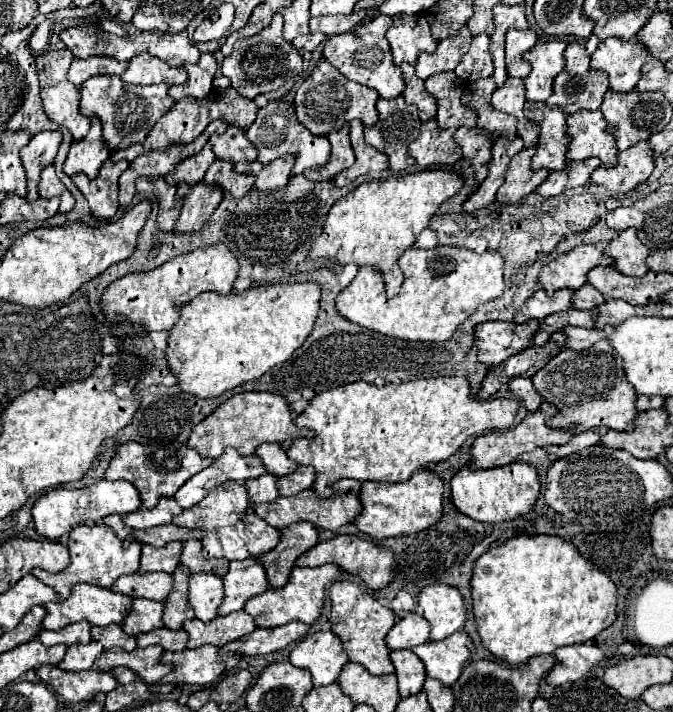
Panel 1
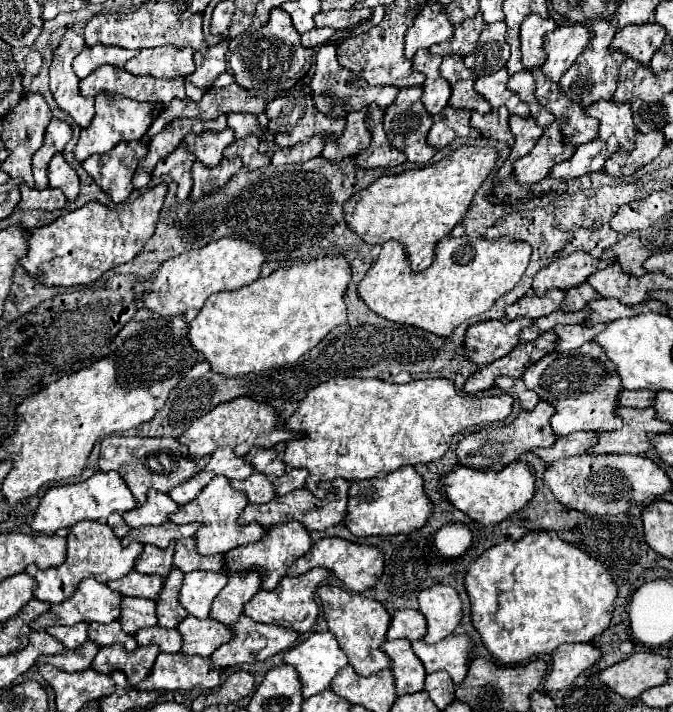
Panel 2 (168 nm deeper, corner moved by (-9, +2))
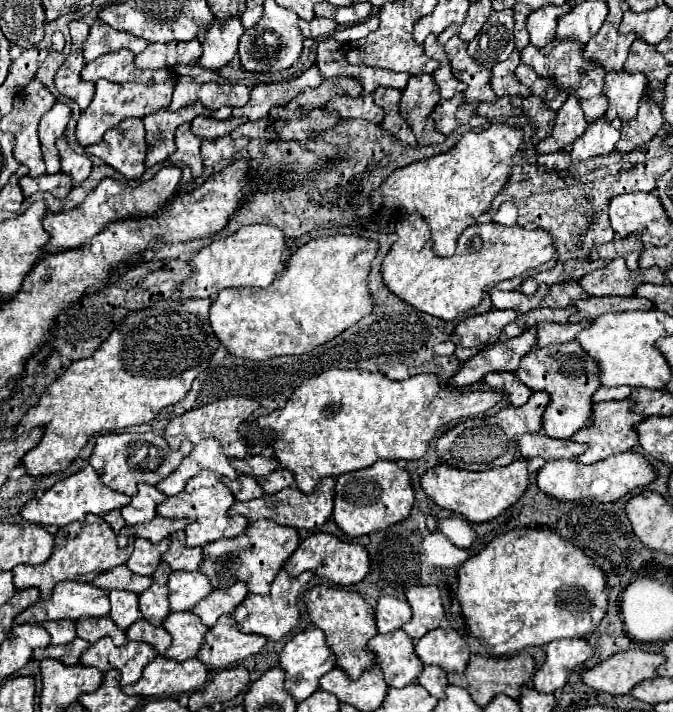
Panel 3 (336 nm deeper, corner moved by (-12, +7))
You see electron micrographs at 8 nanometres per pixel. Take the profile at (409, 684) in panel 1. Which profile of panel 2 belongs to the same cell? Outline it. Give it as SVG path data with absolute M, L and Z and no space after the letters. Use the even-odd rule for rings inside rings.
M385 640L381 650L391 658L391 670L395 678L395 686L399 694L415 694L423 690L425 684L425 668L421 660L413 654L411 644L407 640Z

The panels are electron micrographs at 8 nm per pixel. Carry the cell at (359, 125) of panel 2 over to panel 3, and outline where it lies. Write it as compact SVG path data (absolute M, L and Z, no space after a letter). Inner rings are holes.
M336 97L332 99L332 103L328 105L328 111L340 115L340 119L368 119L370 123L382 123L384 119L384 111L380 111L380 107L374 105L372 97Z

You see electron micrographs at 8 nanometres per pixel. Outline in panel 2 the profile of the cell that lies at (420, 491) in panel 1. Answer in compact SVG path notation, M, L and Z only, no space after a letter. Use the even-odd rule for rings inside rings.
M405 466L395 472L389 472L383 478L351 482L345 526L349 528L351 534L359 538L383 534L407 534L425 526L431 510L433 504L425 496L421 476L413 470L413 466Z

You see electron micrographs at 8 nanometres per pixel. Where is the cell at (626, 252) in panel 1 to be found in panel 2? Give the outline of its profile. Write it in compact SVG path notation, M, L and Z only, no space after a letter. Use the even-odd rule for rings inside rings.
M631 232L631 234L623 236L623 238L611 248L611 254L613 254L613 258L621 264L623 272L633 274L633 276L645 274L643 262L649 258L649 250L643 248L637 232Z

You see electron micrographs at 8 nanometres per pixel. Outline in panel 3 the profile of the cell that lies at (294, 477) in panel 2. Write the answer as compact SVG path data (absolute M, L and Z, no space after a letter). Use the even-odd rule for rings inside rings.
M276 469L276 471L272 471L270 475L258 479L260 487L264 489L264 493L276 493L276 491L280 491L280 489L284 489L284 487L292 487L294 481L296 481L296 479L294 479L292 471L286 471L286 469Z

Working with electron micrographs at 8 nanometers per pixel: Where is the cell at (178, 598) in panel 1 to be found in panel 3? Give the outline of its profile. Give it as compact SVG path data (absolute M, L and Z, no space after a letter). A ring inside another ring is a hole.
M160 563L160 569L154 575L154 583L148 591L140 595L140 611L146 621L152 625L162 625L164 619L170 615L170 605L168 605L168 577L172 569L168 563Z

